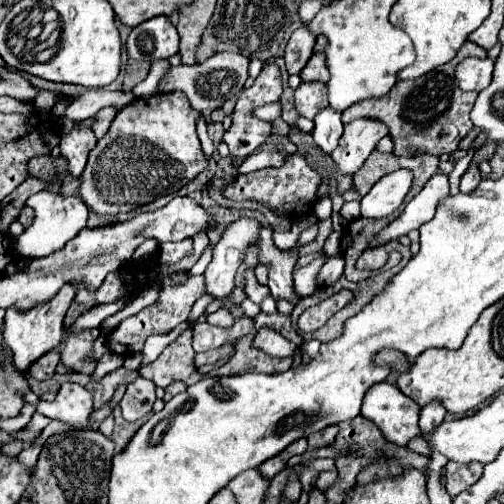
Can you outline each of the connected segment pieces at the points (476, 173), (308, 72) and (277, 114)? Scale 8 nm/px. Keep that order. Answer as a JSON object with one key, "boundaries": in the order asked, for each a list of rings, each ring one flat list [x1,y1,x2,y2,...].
{"boundaries":[[[470,164,470,166,468,166,468,170,464,172,462,180,460,180,460,192,472,192,472,190,478,186,478,182,480,182,480,180,482,180,480,168,478,168,476,164]],[[318,36,316,46,314,46,314,54,308,60,306,68,300,72,302,82,326,82,328,72,326,72,326,62,324,62,326,60,324,58,324,46,326,46,326,42,322,40,322,36]],[[273,103,257,107,254,110,255,117,266,121,279,119,281,117,281,113,282,113,282,107,280,106,280,103]]]}

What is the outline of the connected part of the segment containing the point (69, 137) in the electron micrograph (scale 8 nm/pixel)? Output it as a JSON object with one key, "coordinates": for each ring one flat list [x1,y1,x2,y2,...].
{"coordinates":[[74,128,72,132,64,134,60,140,60,154,68,160,68,174,80,176,82,168,86,166,88,154,96,144,96,136,90,128]]}

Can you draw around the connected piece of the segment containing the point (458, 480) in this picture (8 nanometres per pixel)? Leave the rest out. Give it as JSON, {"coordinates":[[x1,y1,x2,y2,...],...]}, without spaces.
{"coordinates":[[448,462,446,464,446,490,454,498,466,488,470,488,478,478,482,476,482,464,458,464]]}

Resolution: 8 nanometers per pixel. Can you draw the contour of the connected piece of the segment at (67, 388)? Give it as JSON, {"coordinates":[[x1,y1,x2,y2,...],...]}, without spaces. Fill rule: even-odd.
{"coordinates":[[70,382,62,384,54,402,43,402,35,397,33,392,27,393,23,400,24,403,35,403,37,411,48,416,50,420,60,420,74,430,90,428,94,402,92,402,92,394,80,384,70,384]]}

